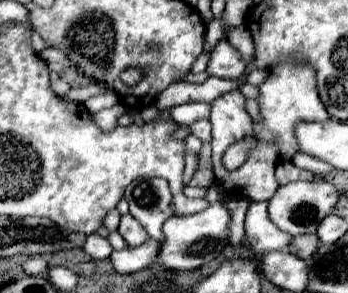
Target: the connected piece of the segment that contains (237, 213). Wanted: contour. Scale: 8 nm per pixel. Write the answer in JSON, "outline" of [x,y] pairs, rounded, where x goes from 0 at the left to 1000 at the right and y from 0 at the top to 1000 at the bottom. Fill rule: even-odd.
{"outline":[[[670,672],[658,686],[658,720],[664,720],[664,809],[658,809],[658,829],[664,836],[693,836],[698,829],[698,747],[704,747],[704,727],[710,727],[710,706],[716,706],[716,686],[698,679],[698,672]]]}

